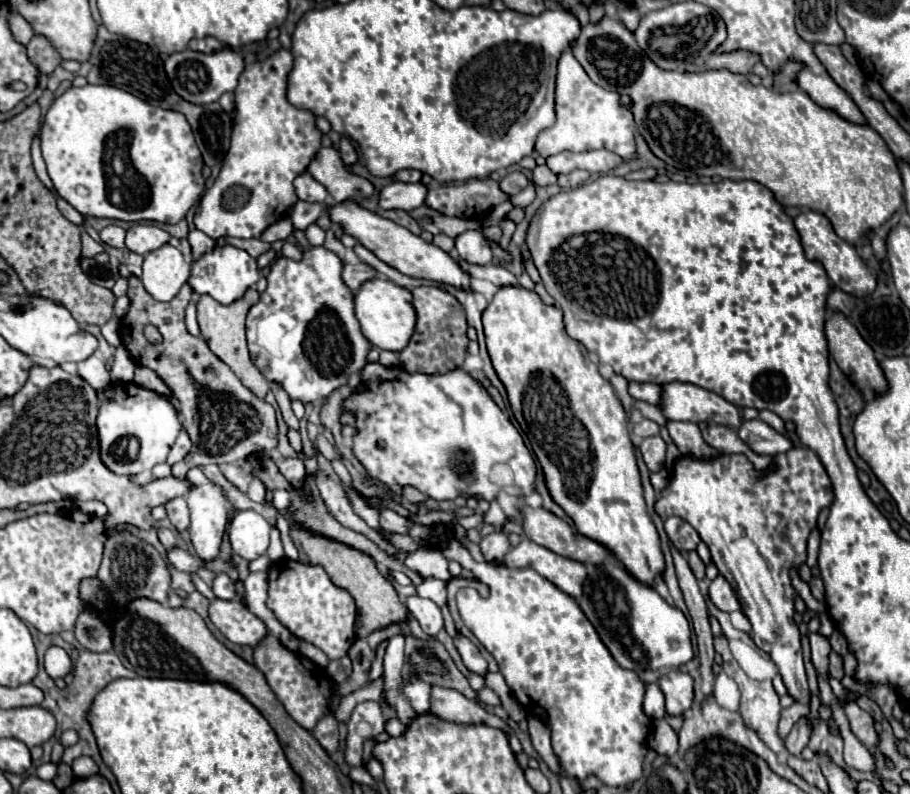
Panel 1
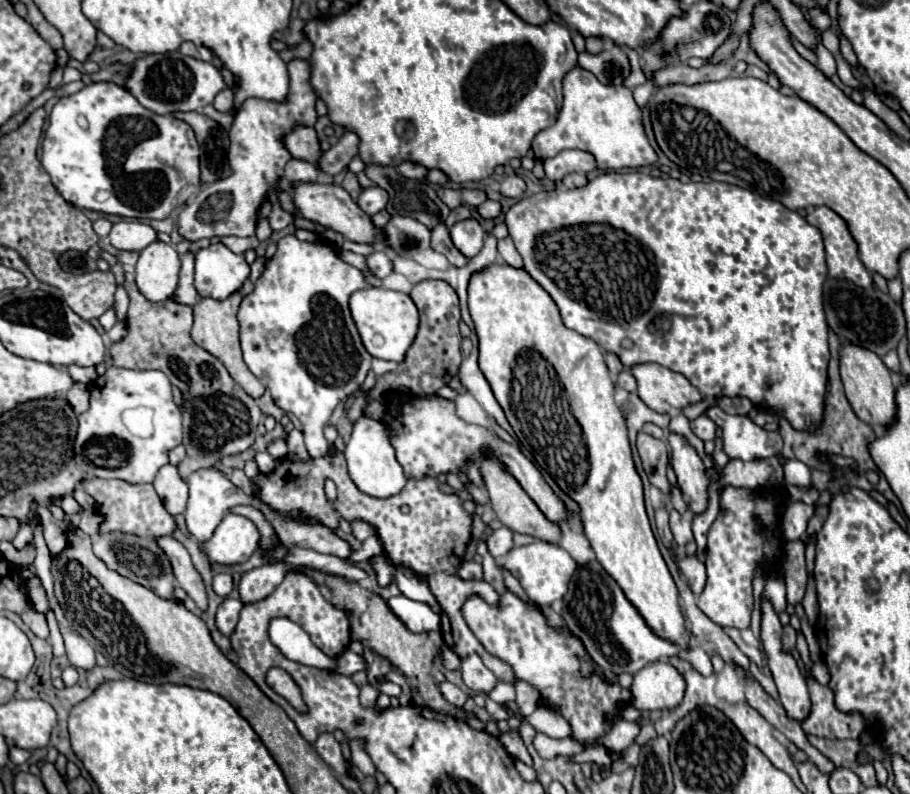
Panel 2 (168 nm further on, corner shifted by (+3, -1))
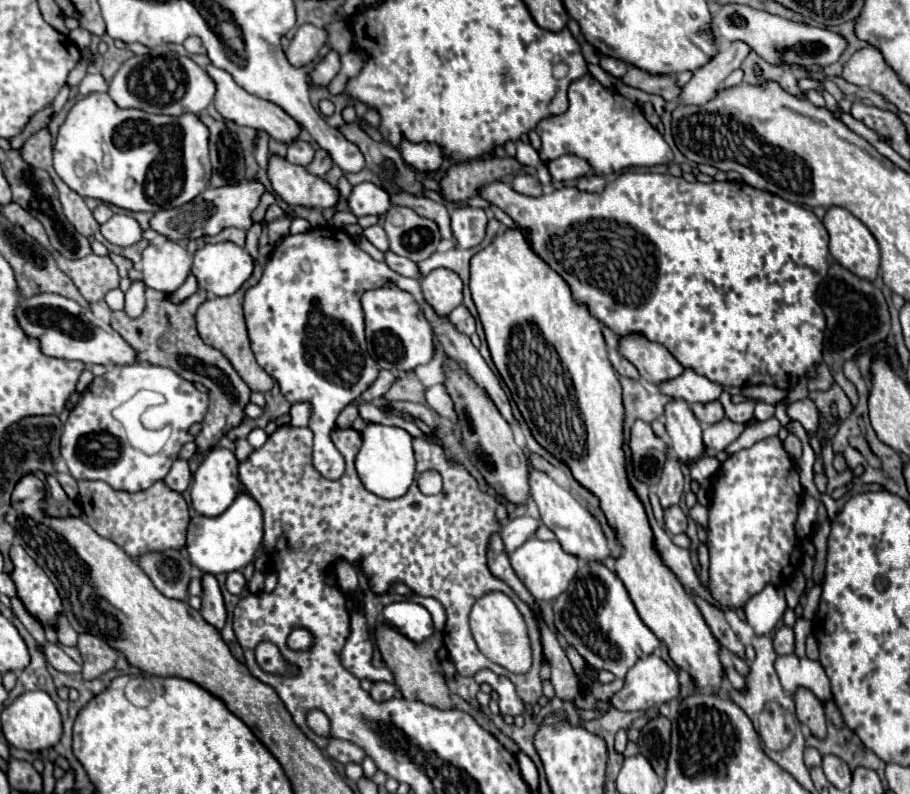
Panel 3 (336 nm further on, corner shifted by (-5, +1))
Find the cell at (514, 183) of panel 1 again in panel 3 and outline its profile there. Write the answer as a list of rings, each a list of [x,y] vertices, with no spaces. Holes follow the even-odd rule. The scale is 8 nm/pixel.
[[[518,174],[518,176],[514,176],[512,188],[516,192],[520,192],[520,194],[526,194],[526,196],[540,196],[542,194],[540,182],[534,180],[530,174]]]

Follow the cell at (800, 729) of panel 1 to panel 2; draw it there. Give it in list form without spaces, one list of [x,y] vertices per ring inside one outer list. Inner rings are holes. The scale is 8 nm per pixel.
[[[808,676],[806,682],[812,698],[812,712],[802,722],[806,734],[822,738],[858,738],[868,730],[860,714],[844,714],[834,706],[834,692],[828,686],[820,686],[812,676]]]

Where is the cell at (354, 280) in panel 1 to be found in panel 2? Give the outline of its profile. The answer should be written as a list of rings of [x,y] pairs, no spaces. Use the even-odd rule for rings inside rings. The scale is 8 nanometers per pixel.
[[[376,250],[376,252],[372,252],[368,258],[366,258],[366,262],[368,262],[368,268],[378,276],[378,278],[386,278],[386,276],[390,276],[390,272],[392,272],[392,256],[386,252],[386,250]]]

